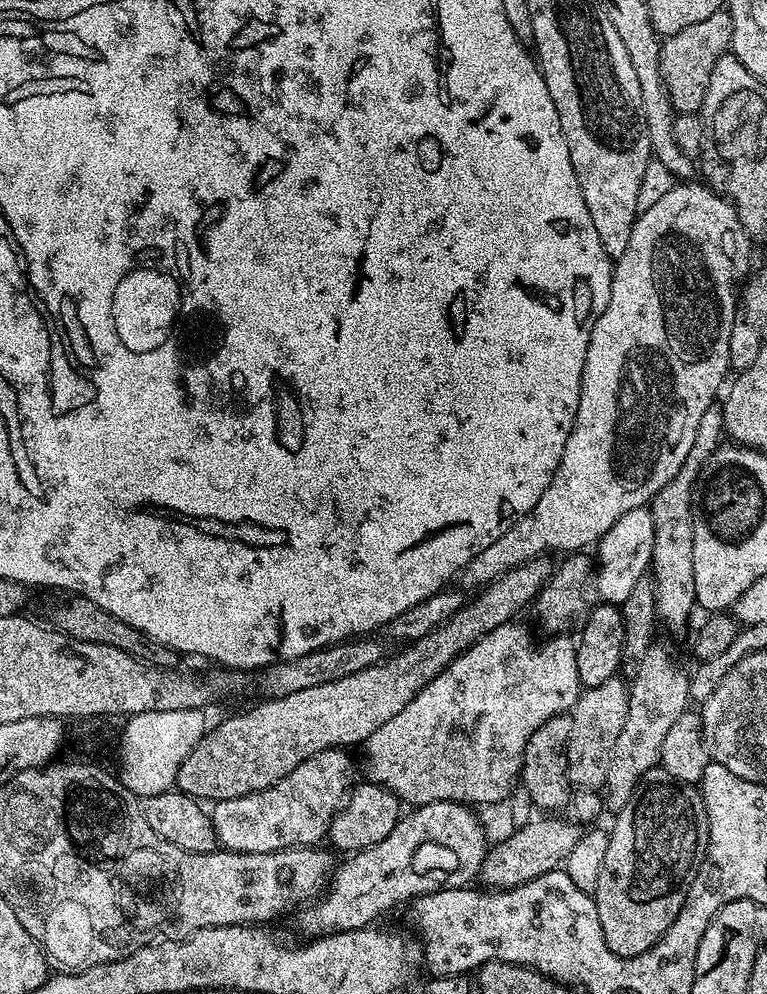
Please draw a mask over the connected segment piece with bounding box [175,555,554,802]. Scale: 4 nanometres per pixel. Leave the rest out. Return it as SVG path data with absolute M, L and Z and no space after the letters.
M547 555L526 562L506 574L492 584L486 584L474 600L469 599L463 607L453 614L442 626L438 626L426 638L418 638L405 643L397 656L389 655L380 663L366 670L358 670L358 674L350 674L350 678L338 678L338 682L322 682L322 686L310 686L310 690L298 690L298 694L286 694L273 700L264 698L253 708L240 712L237 716L228 716L217 728L209 727L201 741L194 746L177 772L175 787L179 791L201 802L215 802L226 798L238 798L258 790L266 790L274 786L294 766L298 766L306 758L318 754L327 748L347 749L348 744L363 745L364 741L378 730L378 726L390 722L402 706L406 706L424 687L435 678L450 662L459 658L471 644L477 644L490 630L498 630L498 626L515 621L516 616L524 607L535 601L535 598L551 579L554 569Z

